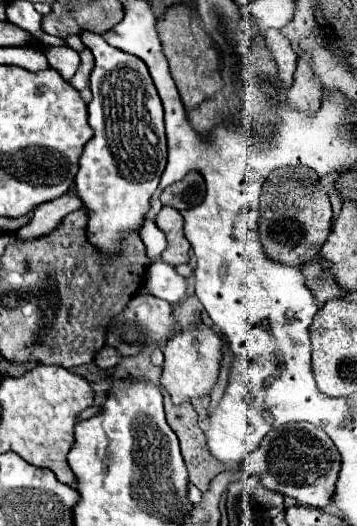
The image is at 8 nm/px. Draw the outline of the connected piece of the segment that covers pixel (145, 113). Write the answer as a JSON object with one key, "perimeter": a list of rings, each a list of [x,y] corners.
{"perimeter":[[[86,31],[82,41],[94,55],[92,101],[88,103],[94,137],[84,145],[74,189],[88,213],[88,243],[106,257],[116,257],[124,239],[132,231],[140,231],[150,209],[150,197],[166,167],[164,111],[150,73],[138,57],[110,47],[96,33]]]}

